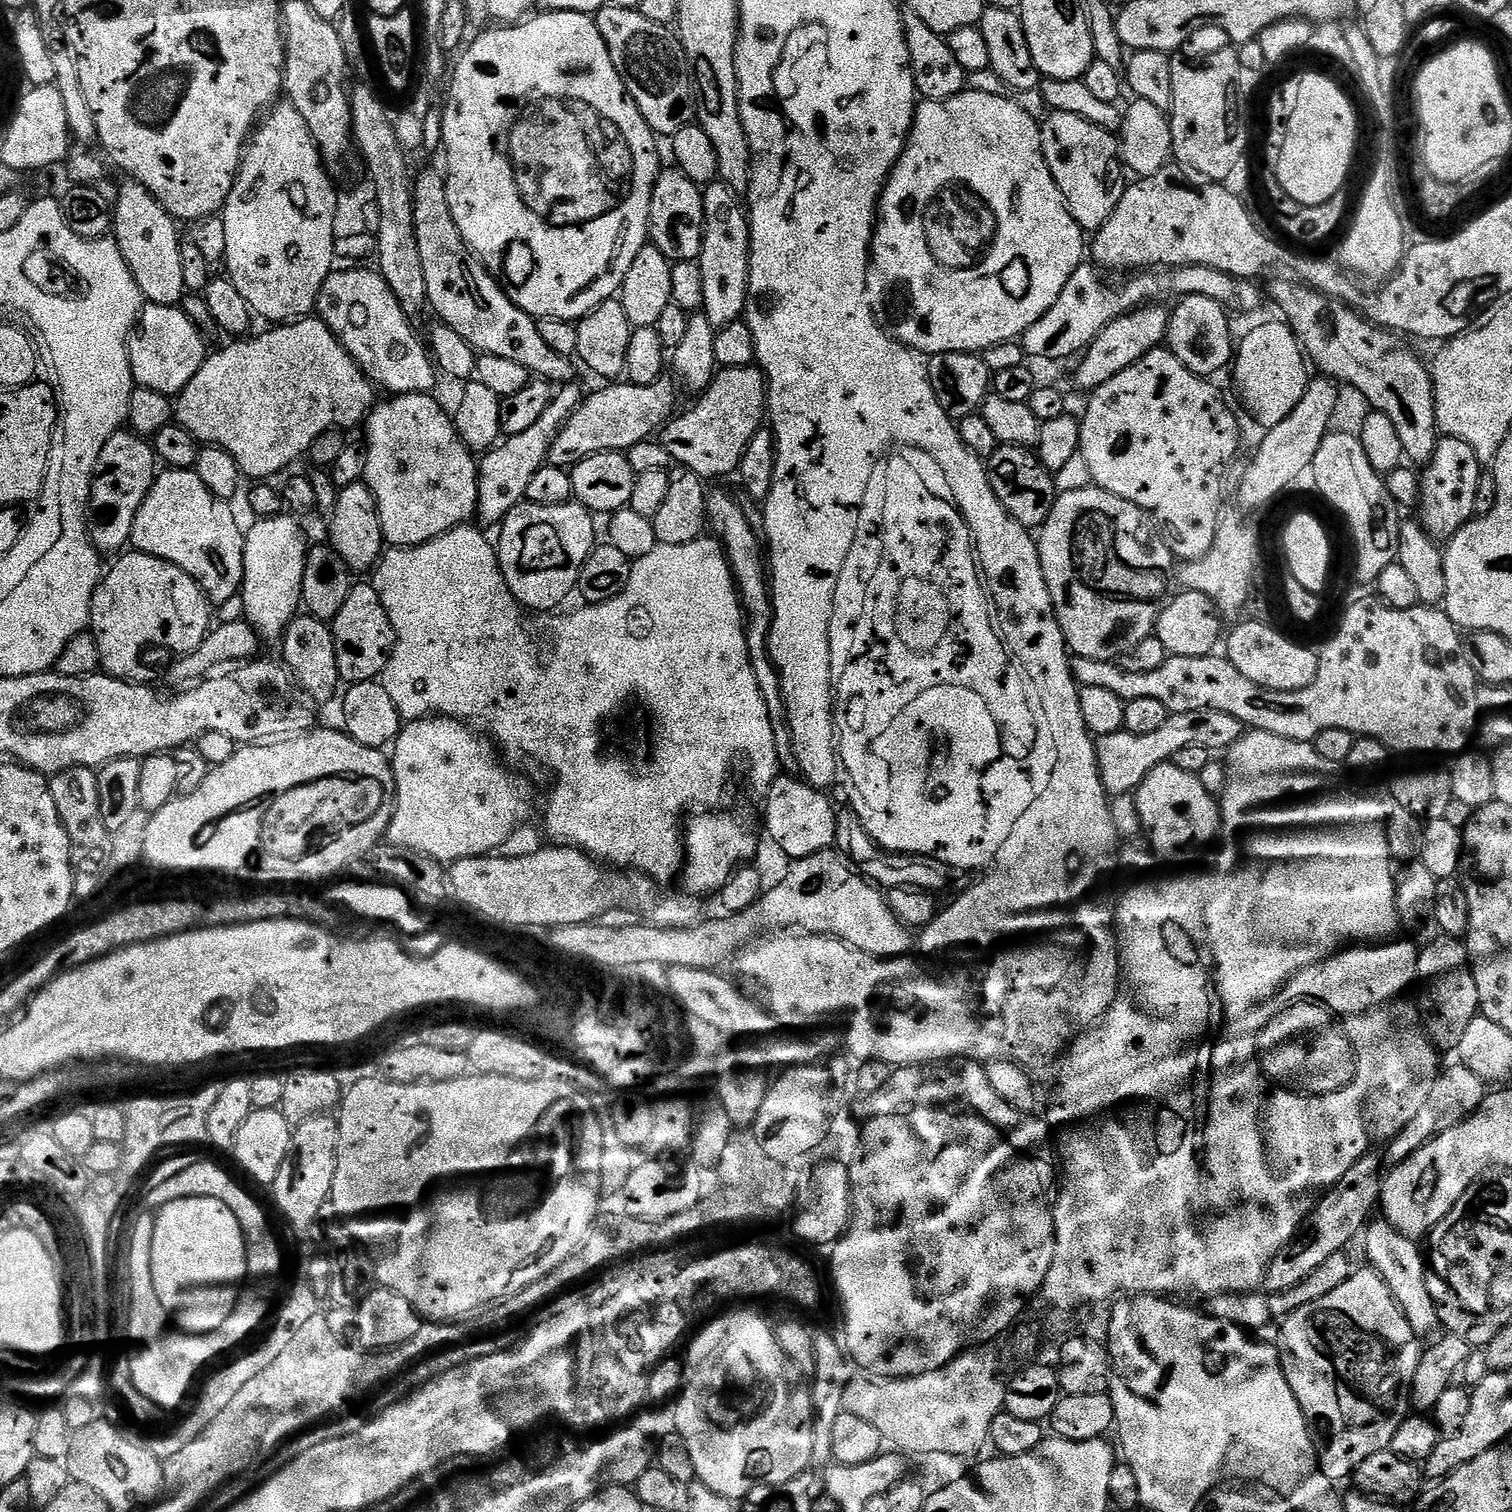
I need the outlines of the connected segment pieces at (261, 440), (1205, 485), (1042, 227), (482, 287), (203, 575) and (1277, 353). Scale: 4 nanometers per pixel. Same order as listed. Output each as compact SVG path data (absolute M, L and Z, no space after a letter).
M301 318L291 322L281 323L279 326L272 326L269 332L264 332L261 336L256 336L253 340L249 338L240 338L235 342L228 342L225 348L220 348L216 353L205 355L202 366L194 378L190 378L188 385L181 390L180 395L174 400L174 420L180 427L185 428L194 439L204 446L215 446L226 450L236 460L237 466L240 467L241 473L245 477L249 476L249 481L264 482L268 476L276 476L283 468L288 468L300 455L302 457L311 450L311 444L319 436L326 432L336 430L347 430L355 424L363 425L366 417L373 407L372 392L374 385L371 380L365 376L364 371L348 357L348 351L338 342L338 338L328 329L328 327L318 318Z
M1157 350L1148 352L1134 366L1122 370L1110 382L1106 382L1102 387L1087 397L1088 409L1080 420L1080 450L1079 455L1086 458L1086 466L1092 475L1092 484L1095 487L1106 490L1126 502L1134 502L1143 512L1149 513L1154 521L1159 533L1168 542L1168 548L1177 561L1187 562L1202 558L1210 550L1214 542L1214 534L1218 530L1218 522L1222 511L1220 499L1224 496L1224 471L1228 468L1228 463L1236 456L1236 451L1240 448L1240 424L1236 421L1234 413L1228 409L1228 404L1224 401L1224 396L1212 385L1211 379L1195 376L1181 360L1170 350Z
M965 90L959 92L954 98L946 98L945 100L921 99L919 103L917 103L916 117L912 119L912 132L908 135L904 153L898 158L894 170L889 174L884 192L880 196L876 226L872 233L872 254L868 262L868 277L866 278L868 305L871 306L872 312L876 315L876 321L878 321L881 326L887 325L887 320L892 319L890 335L893 340L897 340L899 344L904 344L907 348L911 348L912 351L917 354L925 354L924 352L928 352L927 355L929 357L937 356L943 352L980 354L983 353L985 348L994 346L995 344L1001 344L1007 340L1015 341L1017 338L1023 337L1024 331L1030 326L1034 326L1034 322L1038 322L1038 318L1042 318L1042 314L1046 314L1046 310L1050 310L1050 306L1054 306L1054 302L1058 302L1058 294L1062 294L1062 286L1066 286L1066 282L1070 282L1070 274L1074 274L1074 270L1078 270L1082 261L1085 259L1086 233L1084 229L1078 226L1078 222L1074 222L1074 218L1062 198L1062 190L1058 190L1058 182L1054 182L1054 174L1050 174L1050 166L1046 166L1040 129L1041 125L1034 118L1030 118L1030 114L1026 114L1026 110L1022 110L1022 106L1018 106L1015 99L1009 98L1008 96L978 94L977 92Z
M424 168L415 173L412 184L412 205L414 206L414 234L418 238L418 254L422 254L422 274L426 274L426 294L431 311L436 311L441 321L454 329L466 343L475 348L477 353L486 356L497 356L518 362L526 366L533 377L549 382L568 382L573 379L572 363L569 357L554 354L550 346L538 334L536 320L527 316L500 287L500 281L493 276L464 243L462 234L450 214L448 201L448 181L445 173L436 168Z
M168 468L157 475L152 488L146 494L138 514L134 518L134 530L130 541L137 552L162 558L178 570L190 574L194 582L208 597L213 605L219 606L233 600L241 591L244 582L244 538L245 529L240 529L236 516L232 513L233 505L226 500L217 500L206 490L202 478L194 470L187 468Z
M1283 322L1277 324L1260 324L1253 332L1244 336L1244 341L1239 341L1234 352L1234 369L1236 368L1236 388L1240 391L1240 400L1244 408L1261 424L1261 429L1267 430L1278 426L1294 406L1302 398L1302 394L1308 389L1310 368L1306 363L1306 357L1299 344L1296 343L1296 335L1291 328Z

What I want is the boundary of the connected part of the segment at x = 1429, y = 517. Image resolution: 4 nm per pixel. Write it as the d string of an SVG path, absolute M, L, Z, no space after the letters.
M1445 435L1437 439L1436 449L1419 473L1420 502L1418 505L1420 524L1437 541L1447 541L1462 525L1476 516L1474 498L1478 498L1481 471L1482 462L1476 457L1474 450L1466 446L1466 442Z

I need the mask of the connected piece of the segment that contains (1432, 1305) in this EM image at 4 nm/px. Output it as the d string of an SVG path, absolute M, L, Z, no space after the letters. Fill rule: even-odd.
M1373 1219L1362 1233L1364 1252L1368 1255L1367 1263L1375 1272L1380 1273L1386 1286L1390 1286L1390 1294L1394 1294L1402 1314L1406 1314L1406 1322L1410 1322L1417 1337L1424 1338L1427 1332L1434 1331L1440 1324L1440 1316L1436 1313L1436 1303L1434 1298L1430 1298L1428 1285L1430 1272L1426 1267L1425 1249L1423 1247L1420 1249L1416 1245L1419 1243L1413 1237L1402 1234L1394 1226L1390 1226L1388 1220L1376 1219Z

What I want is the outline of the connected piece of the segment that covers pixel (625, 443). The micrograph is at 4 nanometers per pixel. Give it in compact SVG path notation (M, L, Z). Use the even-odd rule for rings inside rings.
M661 378L649 384L612 382L600 386L604 388L598 389L593 396L585 395L580 407L560 427L548 451L547 463L571 469L572 465L588 456L599 452L627 453L638 442L655 437L677 411L677 385L669 380Z

